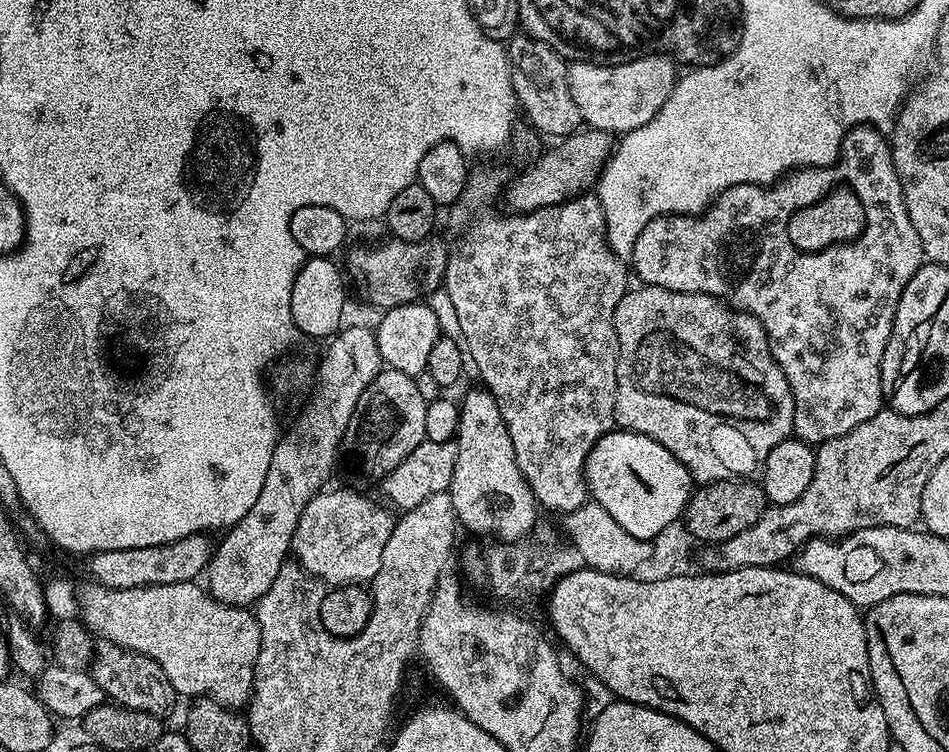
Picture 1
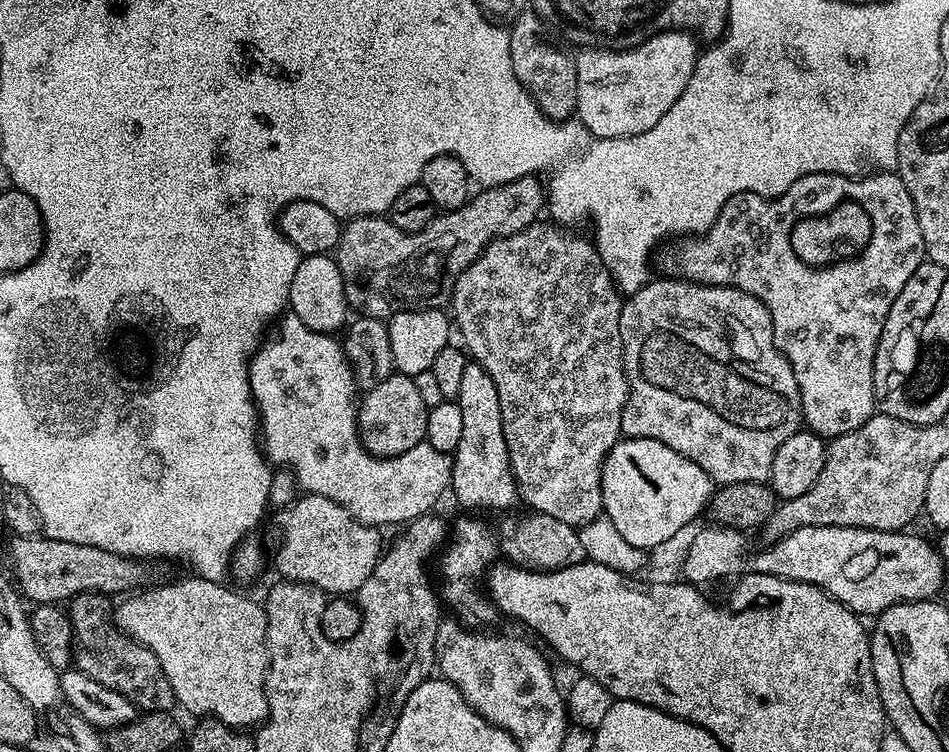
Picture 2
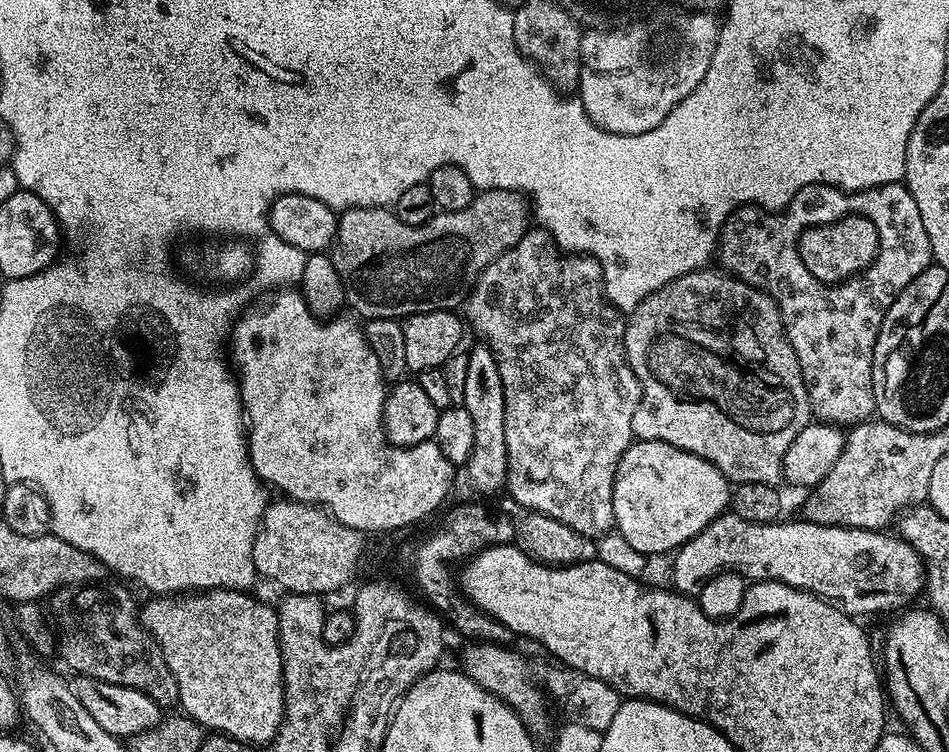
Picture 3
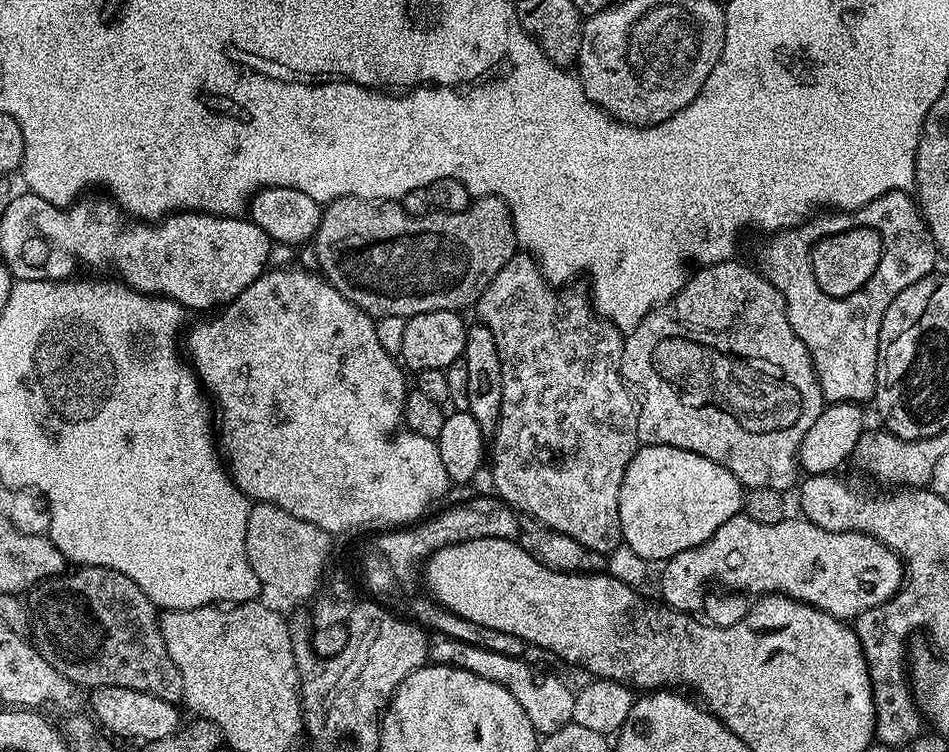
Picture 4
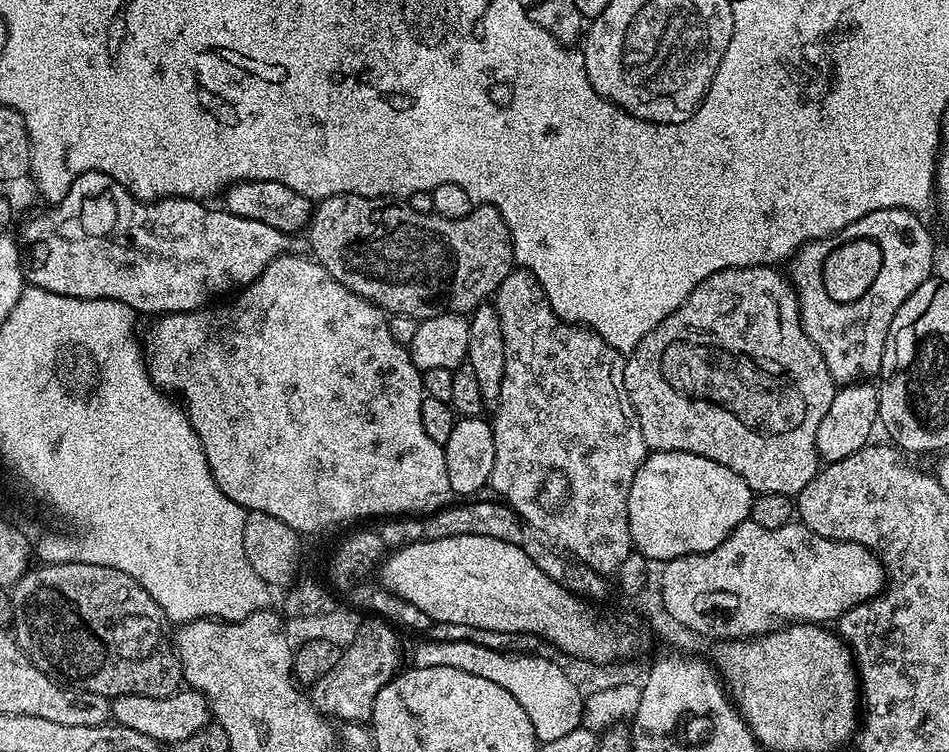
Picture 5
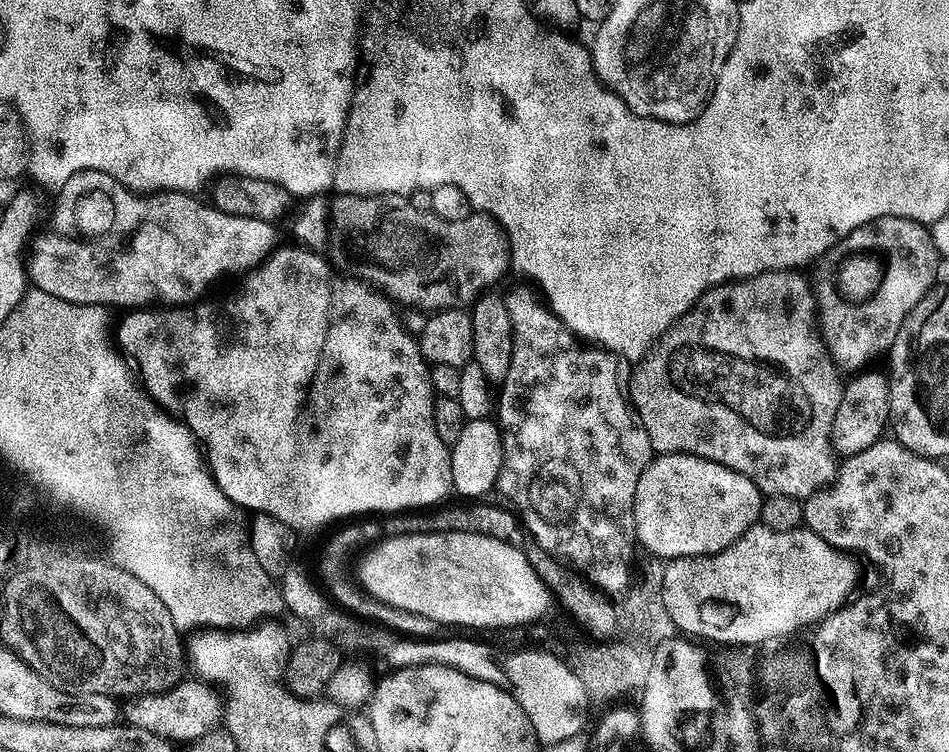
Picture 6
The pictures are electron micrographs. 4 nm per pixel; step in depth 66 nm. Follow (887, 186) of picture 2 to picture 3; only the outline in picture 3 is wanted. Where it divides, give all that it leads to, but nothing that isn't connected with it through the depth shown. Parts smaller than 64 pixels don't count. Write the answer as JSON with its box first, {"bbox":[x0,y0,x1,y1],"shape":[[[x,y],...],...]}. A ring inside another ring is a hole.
{"bbox":[718,182,933,426],"shape":[[[901,182],[898,184],[887,184],[886,186],[878,186],[877,188],[867,188],[864,190],[866,196],[862,194],[860,202],[870,202],[870,210],[874,212],[878,226],[882,226],[882,230],[878,230],[880,235],[880,249],[874,258],[874,262],[865,272],[859,276],[852,276],[845,280],[842,284],[823,284],[818,282],[818,278],[814,278],[814,274],[810,274],[810,270],[806,270],[806,266],[802,266],[802,258],[800,257],[800,235],[808,228],[808,186],[804,186],[802,190],[793,198],[788,207],[783,209],[782,214],[767,211],[763,208],[755,206],[745,206],[736,209],[732,214],[732,218],[724,224],[724,229],[720,231],[720,242],[718,245],[718,261],[719,267],[727,272],[729,276],[736,276],[742,282],[746,282],[750,286],[754,286],[758,290],[762,290],[766,294],[770,294],[770,298],[776,300],[776,305],[780,311],[780,317],[784,323],[784,333],[790,342],[790,346],[794,346],[794,352],[798,354],[798,364],[802,366],[802,376],[808,387],[810,394],[810,402],[812,403],[812,415],[817,421],[825,424],[834,424],[837,426],[855,426],[871,417],[876,411],[876,399],[874,398],[874,382],[872,381],[872,367],[874,366],[874,346],[878,338],[878,330],[882,326],[882,322],[886,318],[886,314],[890,310],[890,306],[898,298],[898,294],[902,294],[902,290],[906,290],[906,286],[910,286],[910,282],[914,282],[914,278],[918,278],[918,274],[922,274],[922,270],[926,270],[933,263],[932,251],[930,250],[930,238],[926,238],[926,226],[922,226],[922,214],[918,214],[918,202],[914,202],[914,198],[910,194],[907,184]]]}

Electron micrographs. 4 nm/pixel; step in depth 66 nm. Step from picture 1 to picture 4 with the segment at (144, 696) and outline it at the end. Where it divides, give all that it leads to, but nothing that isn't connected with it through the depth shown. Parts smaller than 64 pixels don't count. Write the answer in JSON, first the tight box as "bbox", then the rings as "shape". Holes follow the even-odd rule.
{"bbox":[27,566,184,705],"shape":[[[80,566],[72,571],[76,572],[68,570],[43,580],[27,593],[32,647],[46,658],[46,662],[50,662],[54,670],[64,668],[64,676],[73,686],[84,687],[85,690],[118,686],[154,694],[154,698],[179,705],[184,698],[182,674],[178,674],[178,666],[174,666],[174,658],[170,658],[170,650],[166,650],[158,609],[146,594],[142,594],[138,582],[109,568]]]}

